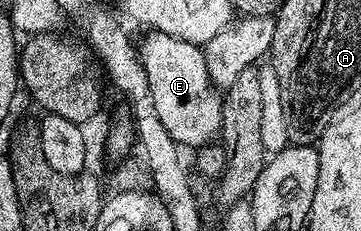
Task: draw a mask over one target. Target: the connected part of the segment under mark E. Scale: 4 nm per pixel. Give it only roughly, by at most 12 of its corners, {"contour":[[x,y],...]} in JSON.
{"contour":[[162,31],[139,43],[160,130],[186,148],[221,134],[205,52]]}

